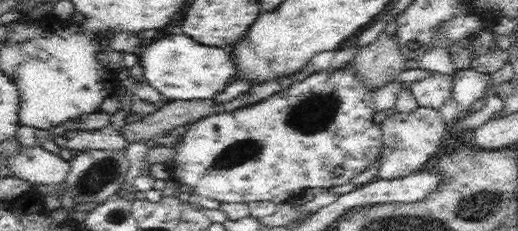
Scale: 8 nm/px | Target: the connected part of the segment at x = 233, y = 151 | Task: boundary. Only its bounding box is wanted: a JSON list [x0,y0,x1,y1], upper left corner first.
[171,61,385,203]

